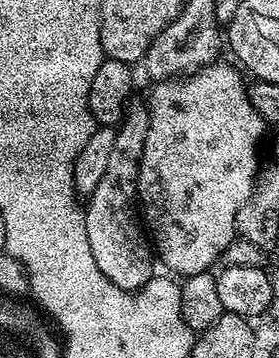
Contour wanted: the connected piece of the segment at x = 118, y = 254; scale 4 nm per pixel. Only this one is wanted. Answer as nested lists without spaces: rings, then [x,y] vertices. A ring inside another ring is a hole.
[[[131,99],[123,113],[106,172],[89,195],[84,208],[85,230],[96,266],[114,285],[126,291],[138,291],[154,276],[154,252],[138,215],[137,199],[139,162],[143,158],[150,112],[147,103],[138,99]]]

